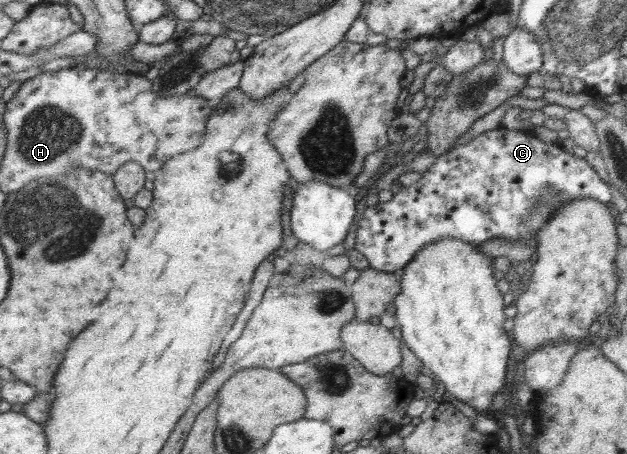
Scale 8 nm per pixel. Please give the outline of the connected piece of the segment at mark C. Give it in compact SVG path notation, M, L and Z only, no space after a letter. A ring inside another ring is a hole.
M503 126L497 129L489 130L475 136L471 141L463 145L457 145L454 149L447 153L439 155L435 162L422 173L422 178L413 184L402 186L400 190L393 195L392 200L388 202L380 202L374 206L367 206L363 212L363 217L357 222L355 248L367 258L369 268L381 272L399 272L402 268L410 263L414 256L426 246L426 244L434 243L439 239L451 237L452 239L462 240L472 245L479 245L490 238L506 238L507 240L519 240L520 244L527 246L537 246L536 232L543 226L550 216L565 203L573 199L595 199L604 205L611 200L611 188L609 183L605 183L601 177L584 158L577 157L569 152L563 151L561 146L556 142L545 143L539 139L534 133L525 130L509 130Z

